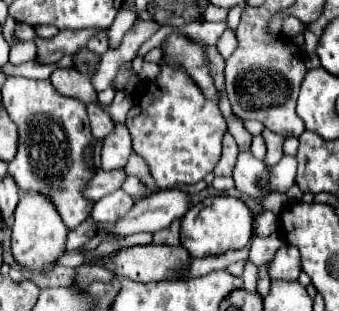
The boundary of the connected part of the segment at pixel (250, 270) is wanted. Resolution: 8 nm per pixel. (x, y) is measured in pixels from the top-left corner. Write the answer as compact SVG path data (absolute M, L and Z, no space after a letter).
M249 261L249 263L245 265L245 289L251 291L251 293L255 293L255 291L257 291L257 279L259 279L259 271L257 271L257 267Z

